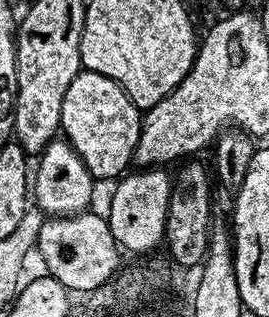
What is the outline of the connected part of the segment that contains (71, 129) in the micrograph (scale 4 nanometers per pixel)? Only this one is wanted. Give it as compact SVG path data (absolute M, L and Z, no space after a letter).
M81 69L79 74L70 80L70 88L66 88L66 100L62 100L62 116L60 128L69 146L84 161L86 168L96 180L116 180L133 165L132 153L136 151L142 112L126 96L124 89L110 76L102 76L98 72Z

